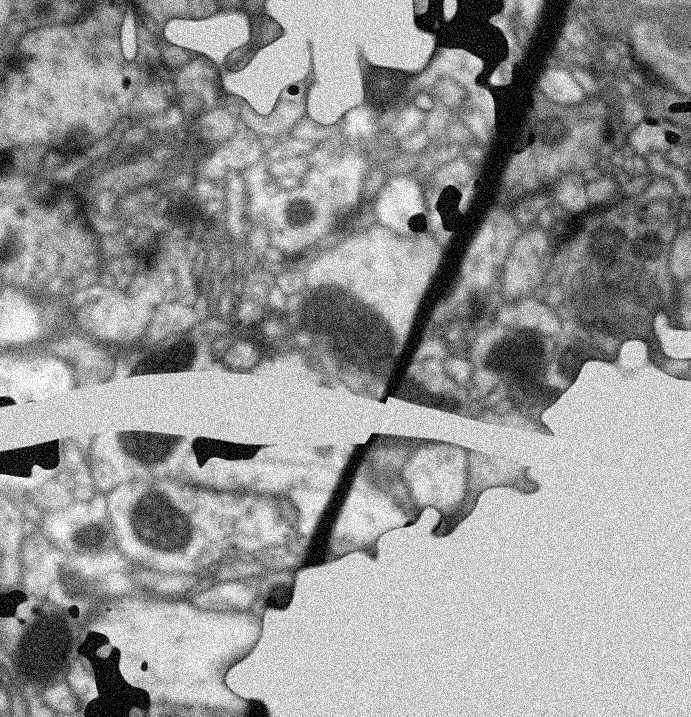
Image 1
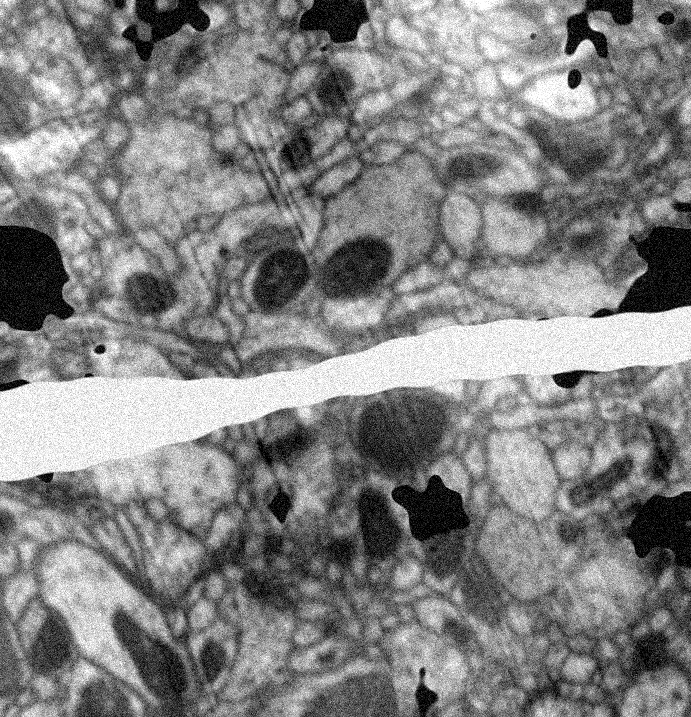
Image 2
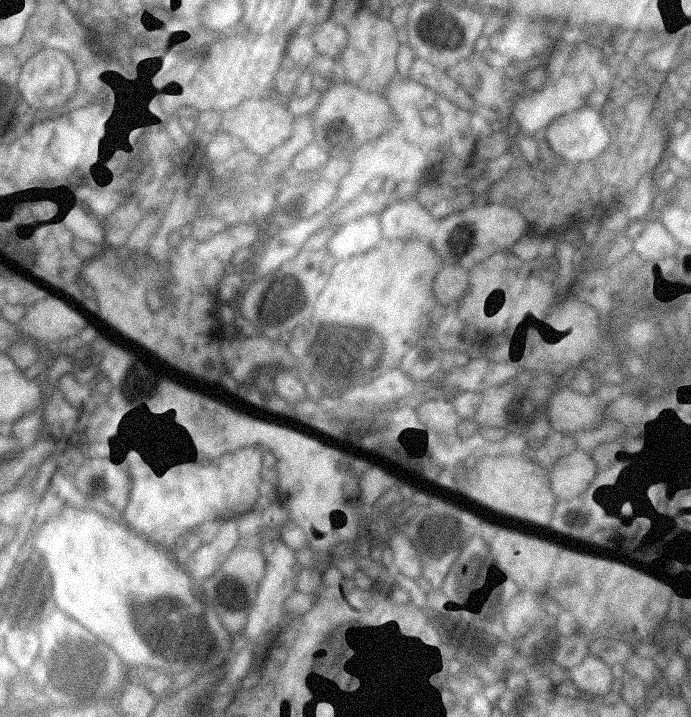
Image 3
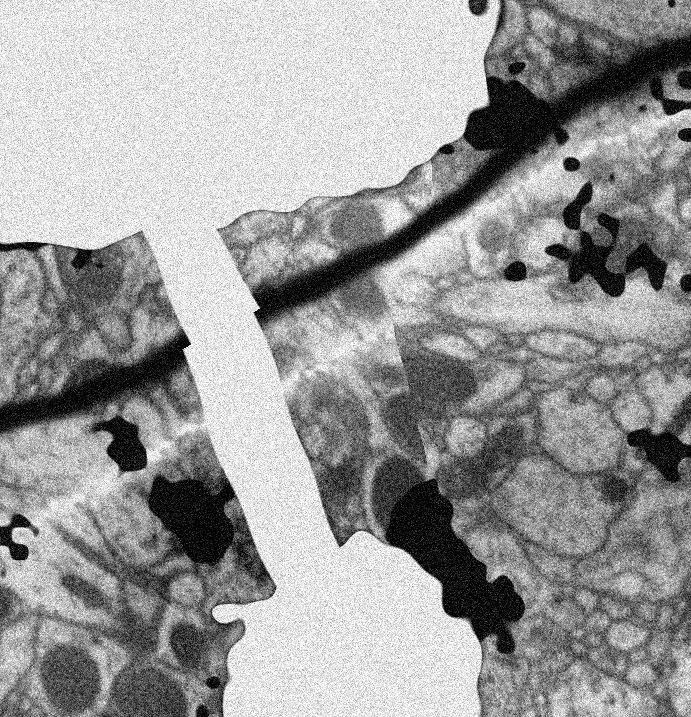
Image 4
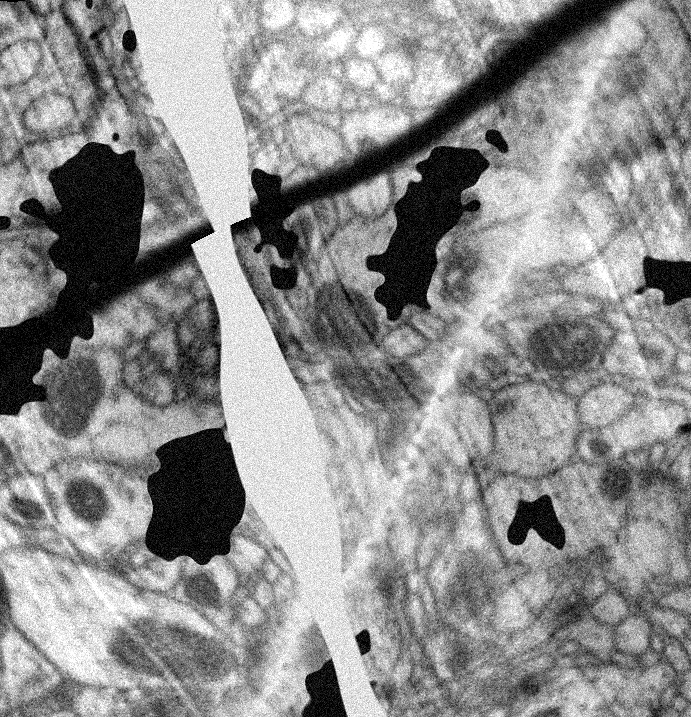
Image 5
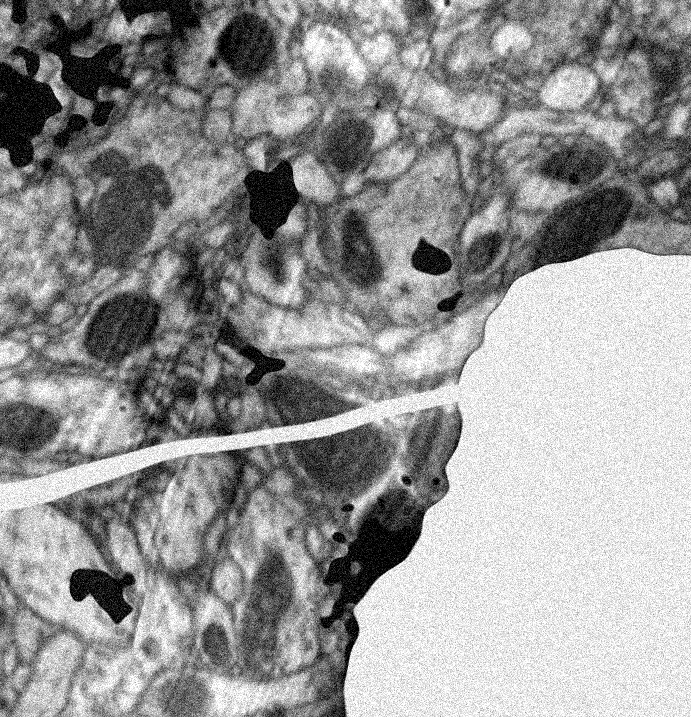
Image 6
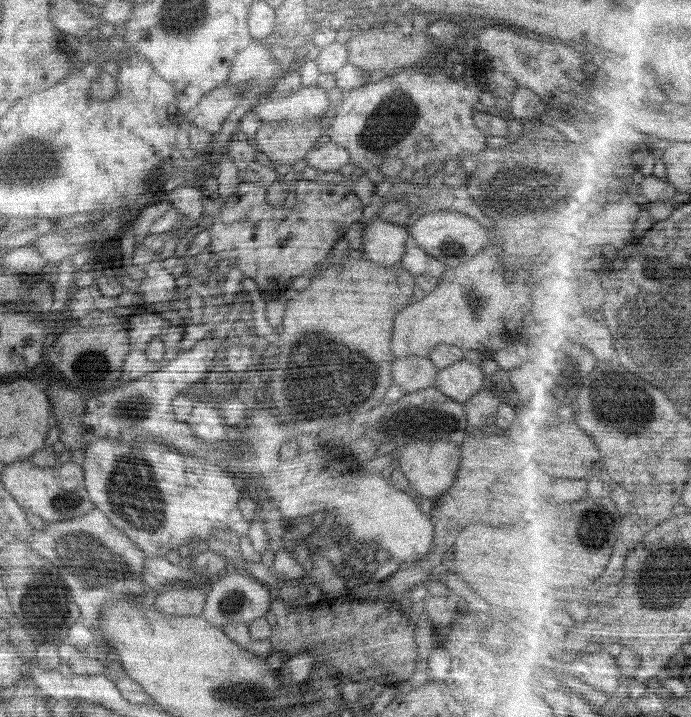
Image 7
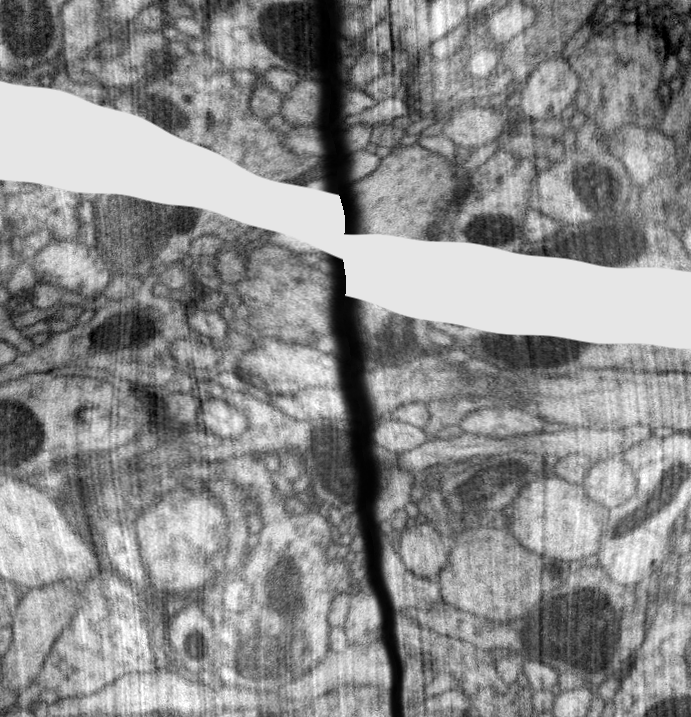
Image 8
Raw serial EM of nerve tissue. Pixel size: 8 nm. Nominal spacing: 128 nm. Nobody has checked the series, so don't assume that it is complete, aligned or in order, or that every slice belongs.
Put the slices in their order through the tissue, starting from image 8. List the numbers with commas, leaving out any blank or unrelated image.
8, 6, 4, 2, 3, 5, 1, 7

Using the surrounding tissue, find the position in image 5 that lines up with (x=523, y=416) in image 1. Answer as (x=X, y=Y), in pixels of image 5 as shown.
(x=546, y=387)

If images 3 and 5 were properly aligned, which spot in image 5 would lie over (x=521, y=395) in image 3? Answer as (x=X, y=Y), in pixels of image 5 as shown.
(x=558, y=331)

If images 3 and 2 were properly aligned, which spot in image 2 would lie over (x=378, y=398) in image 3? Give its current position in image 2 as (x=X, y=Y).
(x=382, y=314)

